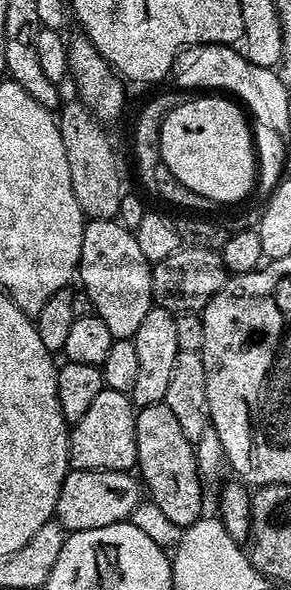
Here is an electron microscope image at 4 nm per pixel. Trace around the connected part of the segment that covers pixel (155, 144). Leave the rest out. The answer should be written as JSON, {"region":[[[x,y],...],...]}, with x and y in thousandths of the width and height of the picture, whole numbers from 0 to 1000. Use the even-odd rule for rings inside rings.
{"region":[[[591,151],[595,154],[560,154],[550,161],[533,161],[491,183],[478,188],[478,197],[464,202],[464,224],[450,229],[450,249],[464,254],[464,290],[478,295],[478,303],[491,308],[488,322],[509,332],[536,331],[546,337],[564,337],[574,344],[591,344],[601,351],[632,351],[643,358],[711,358],[729,356],[732,346],[718,334],[691,334],[691,327],[663,327],[663,320],[649,320],[636,314],[622,314],[622,307],[608,307],[608,300],[595,300],[595,293],[581,286],[581,280],[567,280],[567,273],[553,266],[553,212],[567,205],[574,192],[608,185],[608,178],[622,178],[636,171],[636,161],[625,153]]]}

